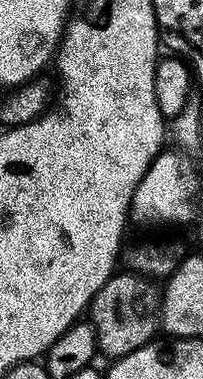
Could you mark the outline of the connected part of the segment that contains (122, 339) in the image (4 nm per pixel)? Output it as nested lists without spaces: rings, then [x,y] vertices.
[[[117,272],[109,279],[98,291],[98,295],[92,300],[90,306],[90,324],[96,330],[96,344],[101,354],[105,353],[108,359],[117,357],[125,357],[130,355],[130,351],[134,351],[138,347],[149,344],[153,340],[152,337],[158,333],[158,314],[160,312],[161,298],[158,296],[158,289],[155,289],[153,282],[147,277],[133,275],[131,272]]]

